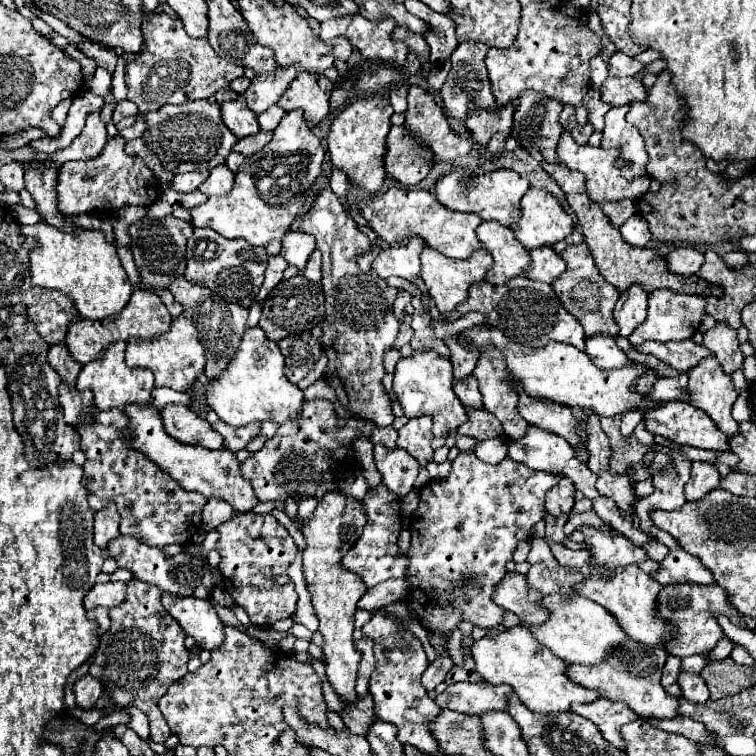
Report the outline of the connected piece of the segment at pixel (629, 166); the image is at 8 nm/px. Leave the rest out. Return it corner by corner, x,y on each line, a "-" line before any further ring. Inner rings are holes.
630,106
610,108
606,114
606,126
602,132
604,148
622,148
622,158
618,160
620,172
626,180
634,180
646,174
648,152
640,132
626,122

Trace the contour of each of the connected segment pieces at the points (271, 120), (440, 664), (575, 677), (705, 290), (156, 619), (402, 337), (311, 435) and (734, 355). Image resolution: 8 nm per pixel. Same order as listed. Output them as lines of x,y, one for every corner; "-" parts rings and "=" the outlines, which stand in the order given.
272,104
272,108
268,108
266,112
258,114
258,124
260,124
262,130
268,132
268,130
274,130
278,126
282,116
284,116
284,110
278,104
=
444,652
434,664
430,664
426,668
426,672
424,672
424,676
421,678
424,688
426,690
434,690
440,682
444,682
444,678
446,678
450,668
452,668
452,660
448,658
448,652
=
628,640
624,648
612,650
608,654
608,660
604,664
568,664
568,678
574,684
580,684
584,688
600,692
602,698
612,698
612,700
622,700
634,710
638,716
644,718
676,718
676,704
678,698
672,698
666,694
666,690
660,684
662,668
666,662
668,652
664,648
648,648
646,644
640,644
638,640
=
542,160
542,168
562,186
562,190
566,192
566,198
572,206
572,210
578,216
578,224
582,228
584,240
590,248
590,254
598,266
598,270
602,272
602,276
614,284
620,292
624,292
626,288
630,288
634,282
638,282
648,294
658,290
658,288
670,288
674,292
686,292
686,294
696,294
696,296
722,296
722,288
716,284
710,284
706,280
700,280
698,276
680,276
668,270
666,260
652,248
636,248
630,246
622,236
620,236
620,228
616,224
612,224
608,220
608,216
602,212
600,204
596,204
594,200
590,200
588,190
586,190
586,180
580,172
570,170
568,166
556,162
556,164
548,164
546,160
=
136,578
126,582
124,604
110,608
110,630
102,634
100,646
94,654
90,674
102,680
102,686
110,692
112,702
118,706
134,704
150,720
152,742
164,742
170,736
170,728
158,710
158,700
168,692
168,686
186,674
190,652
184,646
186,634
180,624
164,612
160,604
160,588
144,584
=
406,316
406,318
402,320
402,328
400,328
400,334
396,336
396,344
394,344
394,348
396,348
396,350
400,350
404,344
408,344
408,342
410,342
410,338
412,338
410,316
=
314,398
314,400
304,400
304,408
302,408
302,422
300,424
282,424
278,428
278,432
274,434
274,438
266,440
266,444
258,450
258,452
250,452
250,458
244,460
240,464
240,472
246,480
250,480
254,494
260,502
284,502
286,498
294,498
294,500
302,500
308,496
314,496
314,490
318,486
318,482
322,480
322,472
330,470
334,464
336,468
340,468
342,464
346,464
346,468
354,468
356,466
356,456
352,450
352,444
358,436
368,436
372,434
372,426
368,426
372,422
368,420
351,417
346,426
338,428
336,426
336,412
330,400
324,398
=
716,324
704,334
704,344
720,360
724,372
732,374
736,368
742,366
744,354
738,348
738,338
734,328
728,328
726,324

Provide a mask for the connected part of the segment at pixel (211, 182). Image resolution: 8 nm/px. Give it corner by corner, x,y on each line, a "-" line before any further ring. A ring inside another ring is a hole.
220,164
220,168
214,168
210,172
208,180
200,186
200,192
204,192
206,196
222,196
230,192
232,184
234,184
232,170
228,170
226,164

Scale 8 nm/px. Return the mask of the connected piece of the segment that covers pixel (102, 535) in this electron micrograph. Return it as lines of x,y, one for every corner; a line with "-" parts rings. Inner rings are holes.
106,504
100,512
96,512
94,544
106,550
106,544
120,534
118,526
120,526
120,514
116,512
116,504

